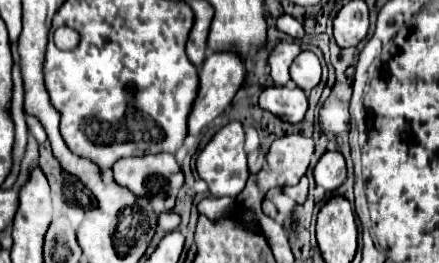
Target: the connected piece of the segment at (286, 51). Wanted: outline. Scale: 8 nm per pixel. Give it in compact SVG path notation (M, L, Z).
M283 40L269 54L267 62L271 68L271 78L277 86L283 86L289 82L289 66L299 52L301 52L301 47L297 42Z

